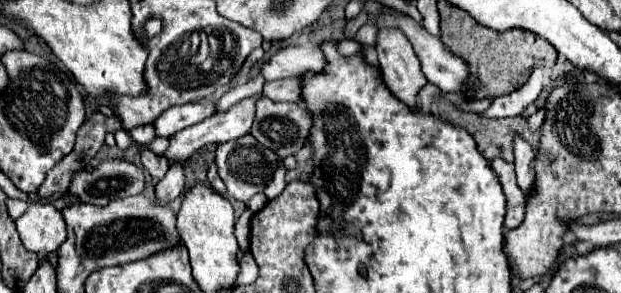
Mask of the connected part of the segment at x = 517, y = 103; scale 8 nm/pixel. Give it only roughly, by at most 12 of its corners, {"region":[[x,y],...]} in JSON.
{"region":[[543,69],[509,95],[497,97],[481,117],[511,117],[543,89]]}

